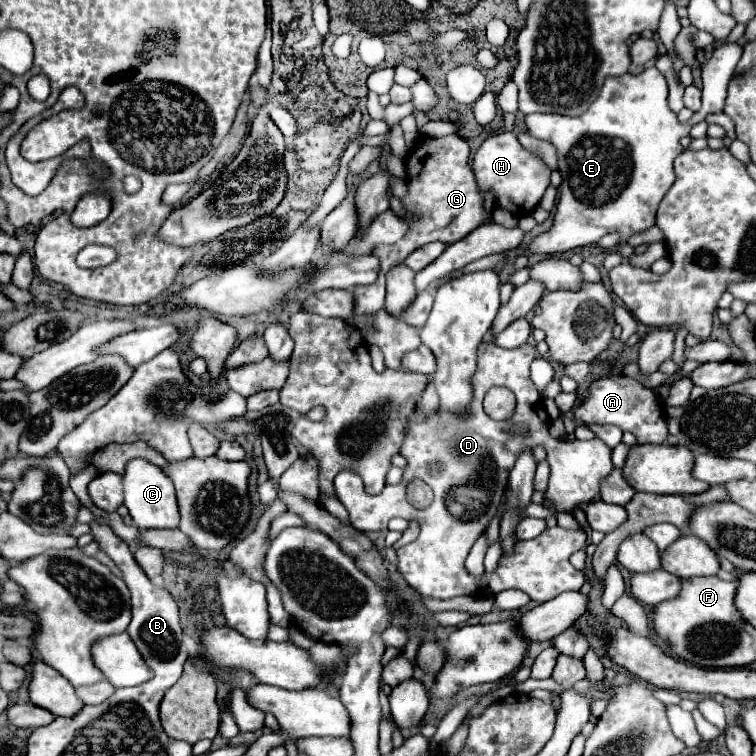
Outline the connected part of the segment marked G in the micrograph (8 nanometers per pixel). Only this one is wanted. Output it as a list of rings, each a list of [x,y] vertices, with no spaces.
[[[420,137],[416,149],[408,155],[408,193],[402,199],[406,209],[420,215],[420,221],[408,221],[408,233],[402,241],[374,249],[374,255],[382,263],[380,277],[386,275],[392,267],[404,263],[406,255],[418,247],[432,241],[442,241],[446,245],[456,243],[488,219],[488,213],[482,209],[482,195],[468,161],[470,147],[462,137]]]

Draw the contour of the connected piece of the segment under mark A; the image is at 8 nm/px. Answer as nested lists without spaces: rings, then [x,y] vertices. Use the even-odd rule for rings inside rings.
[[[612,373],[602,379],[596,379],[590,385],[588,397],[578,403],[574,409],[574,419],[582,423],[596,423],[596,425],[616,425],[622,431],[630,431],[636,435],[638,443],[654,443],[662,445],[668,439],[666,429],[666,415],[664,405],[656,397],[656,393],[642,383],[638,383],[632,377],[626,377],[622,373]]]

